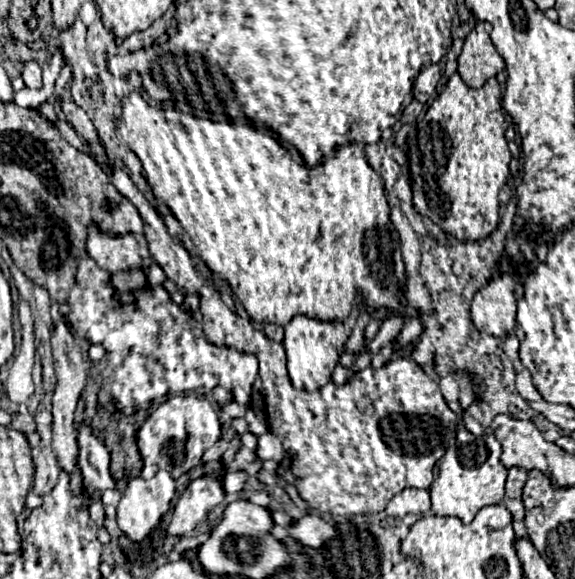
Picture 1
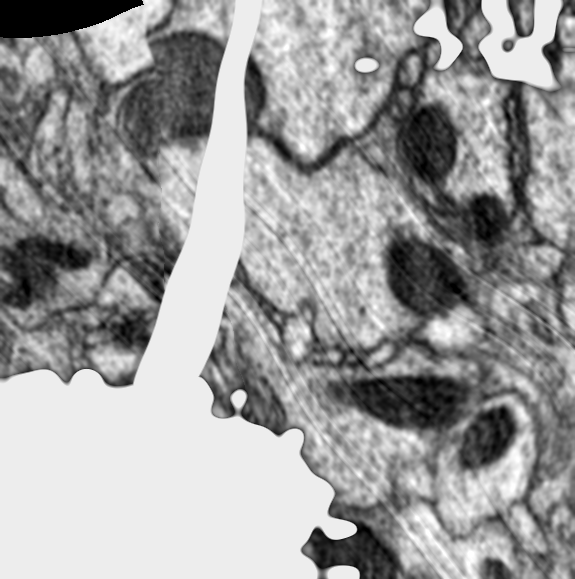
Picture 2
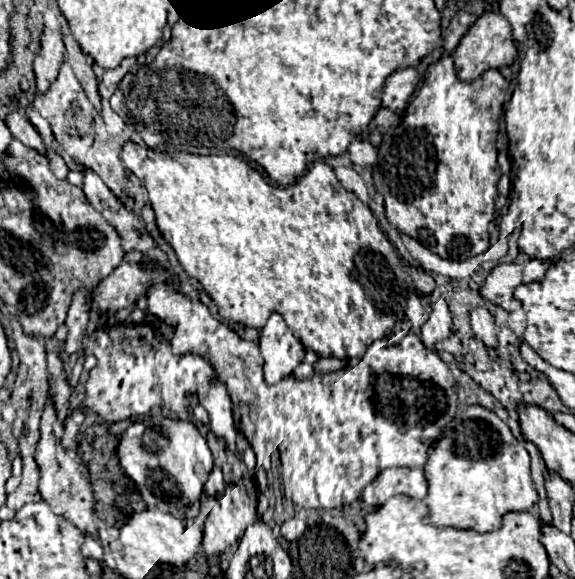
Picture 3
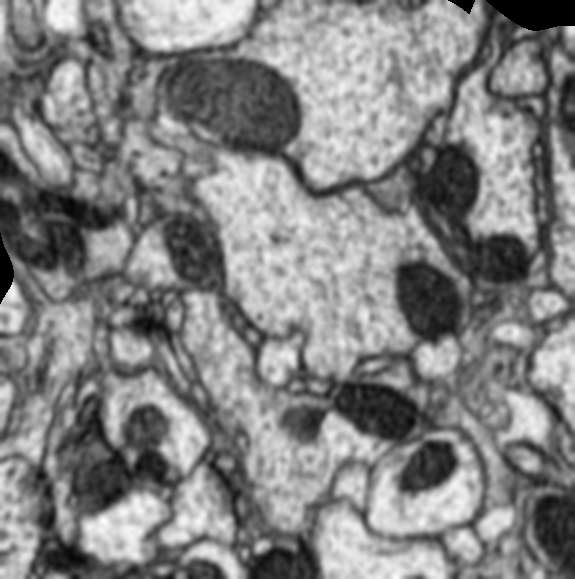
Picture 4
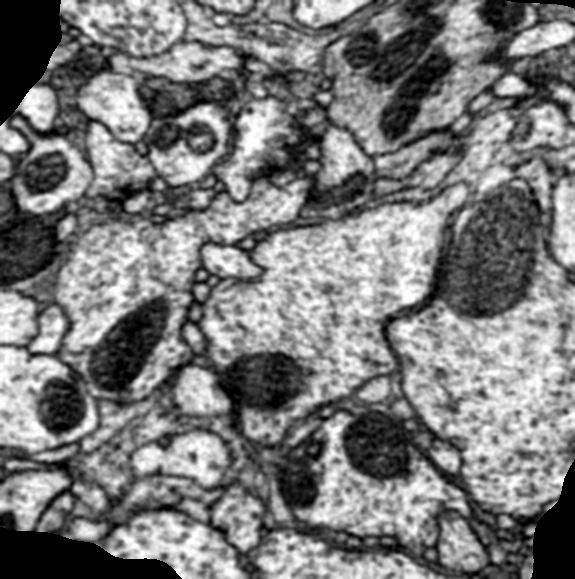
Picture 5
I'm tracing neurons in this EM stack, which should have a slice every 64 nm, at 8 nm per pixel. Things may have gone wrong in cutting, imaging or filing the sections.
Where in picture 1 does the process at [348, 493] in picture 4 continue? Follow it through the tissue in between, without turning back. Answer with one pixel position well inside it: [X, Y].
[410, 500]

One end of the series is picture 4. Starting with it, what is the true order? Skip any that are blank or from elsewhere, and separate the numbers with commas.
4, 2, 5, 3, 1

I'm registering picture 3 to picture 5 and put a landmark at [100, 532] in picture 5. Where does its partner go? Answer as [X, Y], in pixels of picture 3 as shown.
[572, 380]

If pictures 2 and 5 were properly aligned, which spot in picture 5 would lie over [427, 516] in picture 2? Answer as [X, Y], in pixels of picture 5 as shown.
[22, 331]

